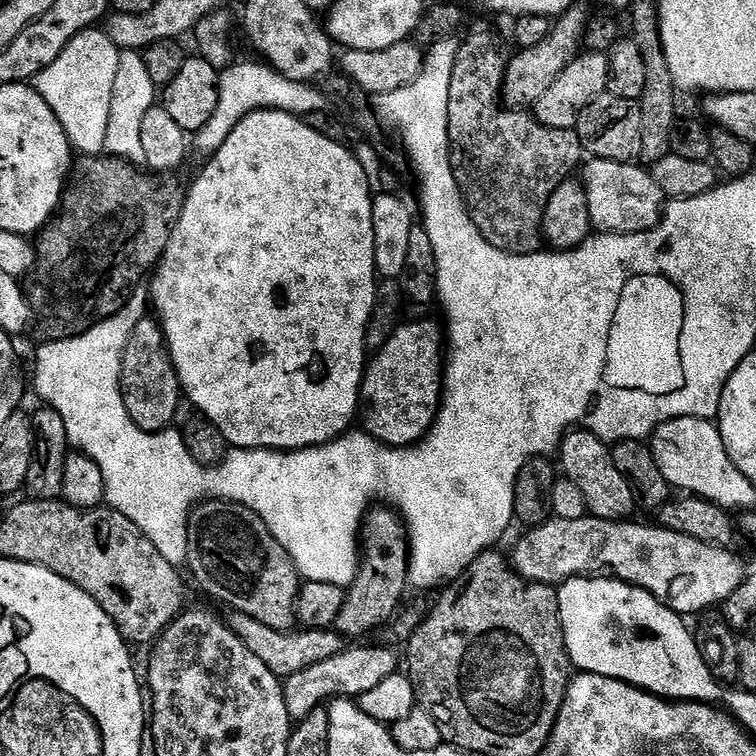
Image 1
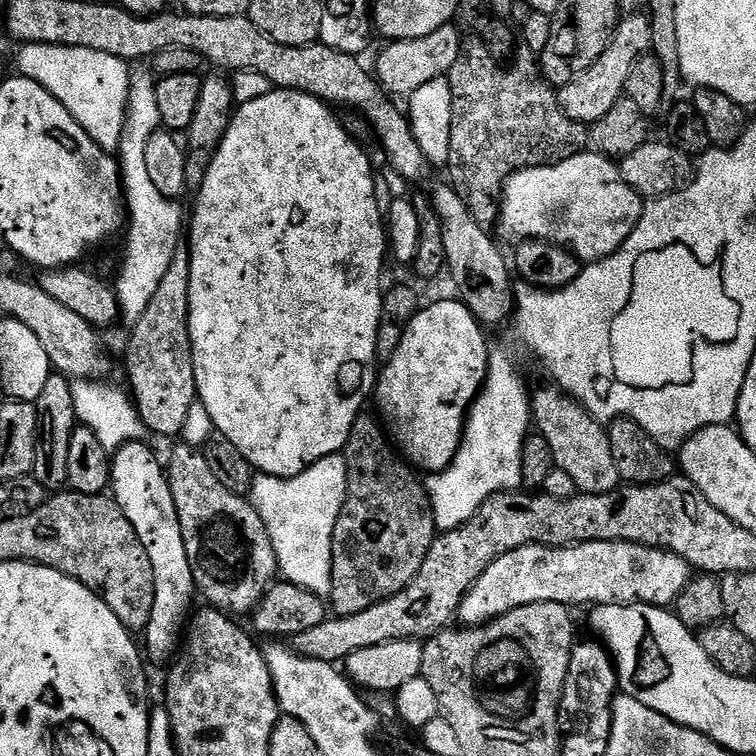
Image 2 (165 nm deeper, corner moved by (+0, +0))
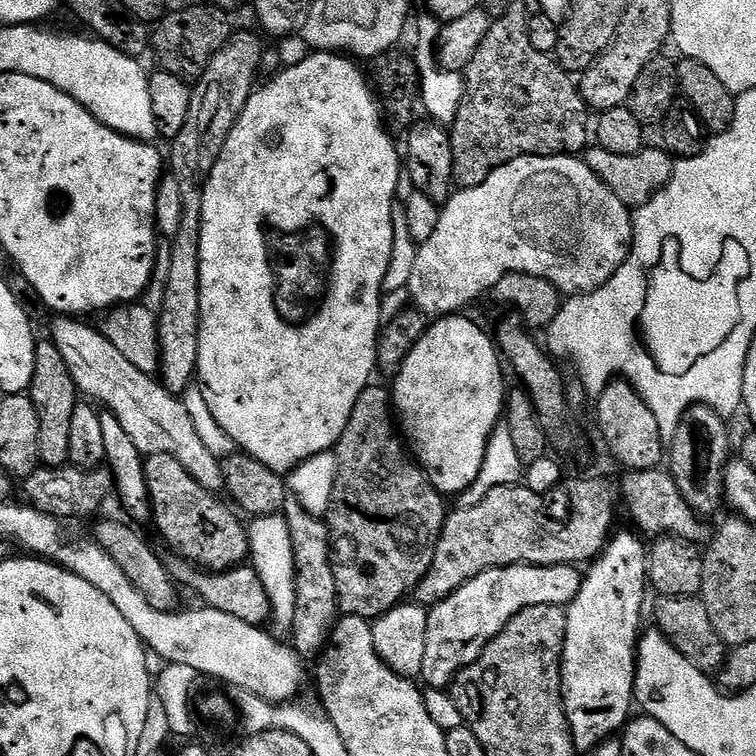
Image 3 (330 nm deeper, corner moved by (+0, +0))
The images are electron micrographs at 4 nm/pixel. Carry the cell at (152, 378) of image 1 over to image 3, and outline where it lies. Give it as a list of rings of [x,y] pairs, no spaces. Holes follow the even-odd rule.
[[[233,31],[232,37],[210,58],[210,66],[195,81],[190,98],[190,118],[186,118],[186,126],[170,142],[170,177],[178,182],[179,193],[182,194],[182,222],[176,237],[170,240],[170,274],[166,278],[165,300],[160,312],[160,370],[158,379],[166,390],[177,394],[191,386],[197,379],[196,363],[198,362],[198,338],[200,337],[200,227],[202,226],[202,198],[204,187],[222,154],[222,146],[226,146],[226,138],[230,138],[230,130],[238,122],[242,110],[246,110],[246,102],[252,97],[260,76],[260,58],[266,51],[266,45],[252,32]]]

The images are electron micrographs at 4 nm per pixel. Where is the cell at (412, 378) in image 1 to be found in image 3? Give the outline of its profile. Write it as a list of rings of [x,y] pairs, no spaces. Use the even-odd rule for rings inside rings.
[[[453,314],[433,319],[426,334],[422,334],[422,338],[418,338],[418,342],[403,353],[400,369],[390,384],[399,431],[416,463],[445,498],[456,496],[459,492],[460,495],[467,493],[478,474],[484,471],[486,450],[492,432],[501,423],[506,403],[505,369],[497,345],[489,333],[487,336],[474,321],[466,317],[464,314]]]

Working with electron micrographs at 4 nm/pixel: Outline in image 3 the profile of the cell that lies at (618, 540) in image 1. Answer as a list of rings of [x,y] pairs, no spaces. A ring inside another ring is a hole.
[[[515,564],[505,568],[491,568],[478,574],[473,580],[466,580],[463,586],[450,598],[431,605],[428,613],[428,629],[426,630],[426,654],[422,661],[419,679],[425,680],[428,688],[447,689],[453,679],[464,669],[478,659],[484,652],[484,647],[490,643],[518,615],[530,606],[546,606],[559,604],[567,606],[578,594],[582,572],[579,567],[570,564]]]

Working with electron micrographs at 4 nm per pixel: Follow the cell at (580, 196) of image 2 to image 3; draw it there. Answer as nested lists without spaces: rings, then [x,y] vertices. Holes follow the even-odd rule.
[[[523,156],[490,174],[486,182],[482,182],[473,188],[462,188],[453,191],[448,197],[446,203],[441,207],[440,217],[438,218],[438,227],[434,229],[434,235],[431,236],[425,244],[419,245],[414,258],[414,271],[410,273],[410,282],[406,289],[407,295],[412,295],[411,303],[425,312],[429,318],[439,318],[441,316],[450,316],[460,314],[465,311],[467,304],[472,304],[484,291],[495,289],[499,282],[508,272],[521,272],[522,274],[534,274],[538,278],[546,278],[561,292],[565,297],[582,296],[589,292],[597,292],[610,278],[614,278],[616,271],[624,265],[628,253],[632,250],[632,217],[627,204],[606,186],[590,170],[590,166],[576,156]]]

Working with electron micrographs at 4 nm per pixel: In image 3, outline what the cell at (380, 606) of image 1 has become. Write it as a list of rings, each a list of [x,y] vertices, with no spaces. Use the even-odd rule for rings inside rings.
[[[373,382],[358,394],[350,422],[346,422],[346,430],[342,430],[342,438],[335,446],[336,477],[326,513],[339,611],[369,622],[395,608],[407,597],[404,596],[407,592],[415,593],[418,582],[426,578],[446,515],[445,497],[410,455],[398,431],[391,391],[387,387],[379,388],[378,384]]]

